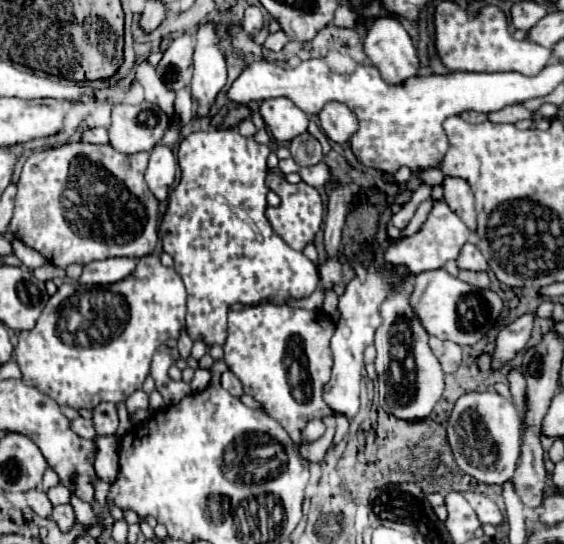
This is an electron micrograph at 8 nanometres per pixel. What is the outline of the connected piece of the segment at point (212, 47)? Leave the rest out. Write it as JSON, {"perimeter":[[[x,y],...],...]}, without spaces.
{"perimeter":[[[204,24],[196,32],[194,50],[194,76],[192,76],[192,100],[196,104],[196,116],[208,116],[216,96],[226,86],[226,60],[218,48],[214,24]]]}

